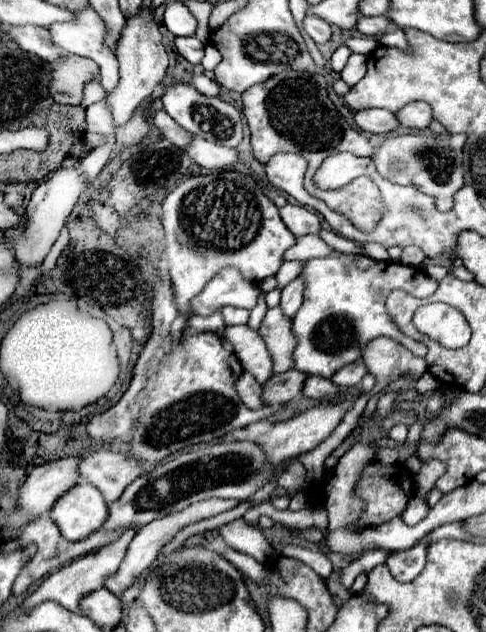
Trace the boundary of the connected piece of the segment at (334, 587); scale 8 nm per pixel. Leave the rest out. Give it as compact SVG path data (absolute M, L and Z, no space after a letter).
M333 572L329 578L327 578L327 588L329 588L329 592L331 592L331 596L333 596L333 600L335 600L335 604L337 606L343 606L349 598L351 598L351 594L349 594L349 590L347 588L343 588L341 584L339 584L339 574L337 572Z

